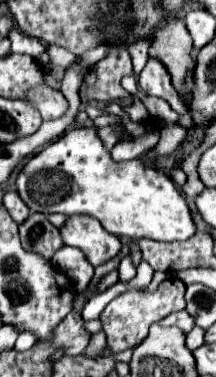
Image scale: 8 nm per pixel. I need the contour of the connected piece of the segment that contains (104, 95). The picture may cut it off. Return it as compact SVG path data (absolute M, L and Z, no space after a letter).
M120 34L120 44L110 44L106 58L102 58L92 66L92 70L96 72L96 82L92 86L82 82L80 86L82 104L88 104L90 100L100 100L100 102L126 100L126 98L134 100L134 96L120 86L122 76L132 74L132 60L128 50L122 46L122 38L124 34Z

